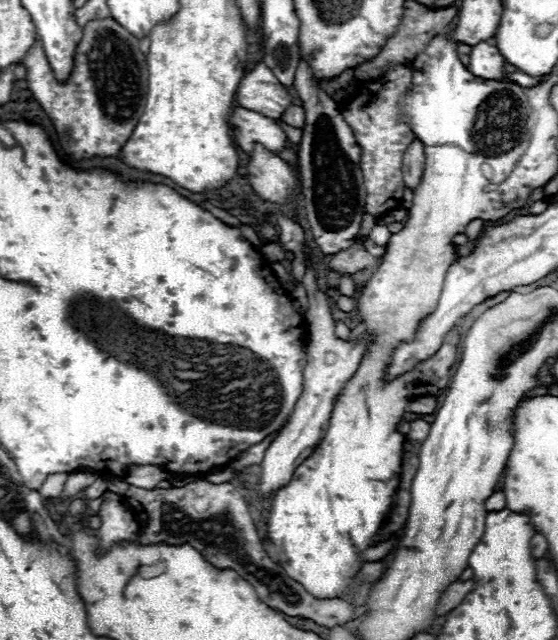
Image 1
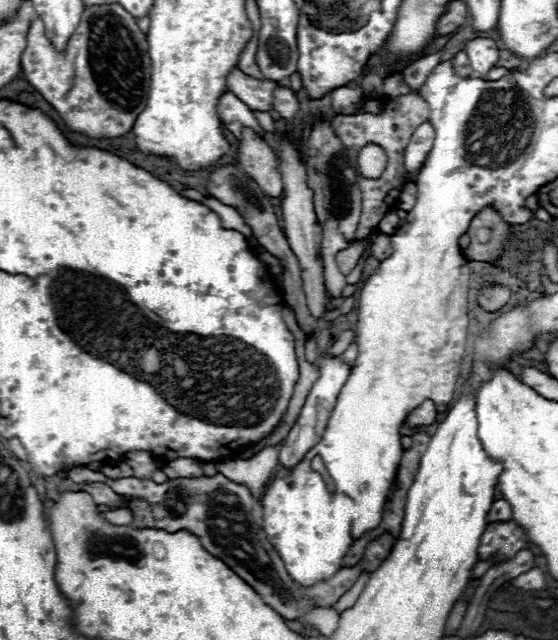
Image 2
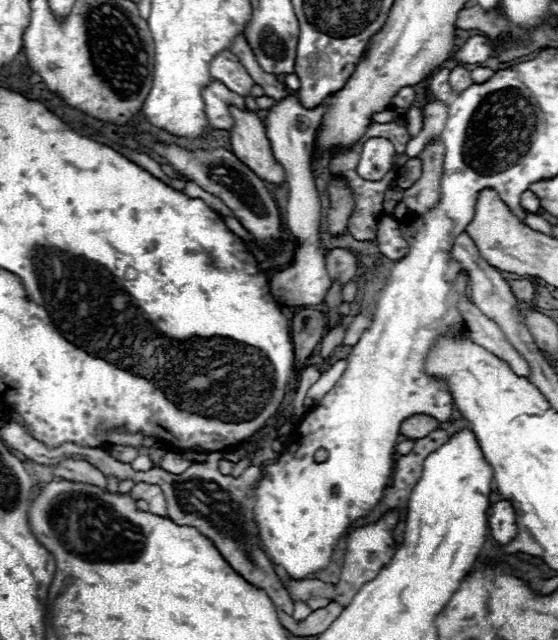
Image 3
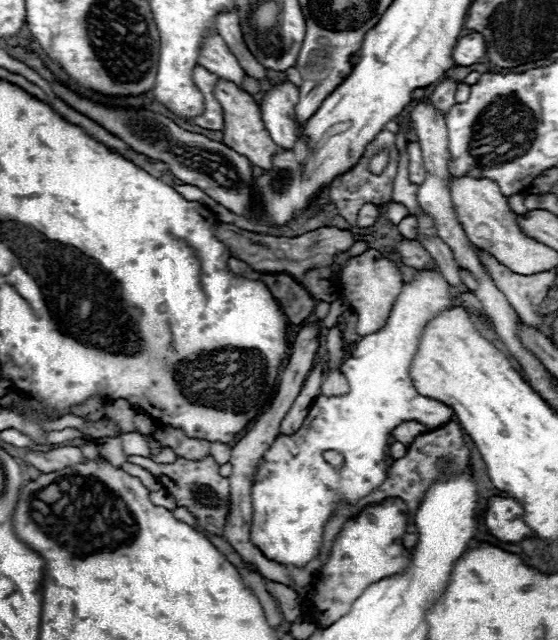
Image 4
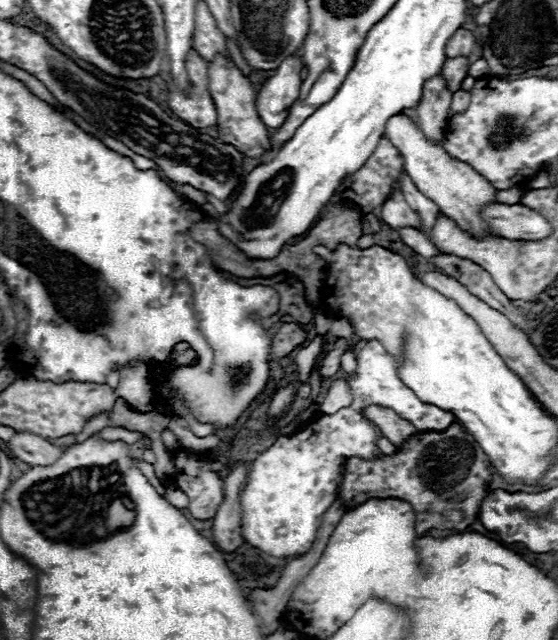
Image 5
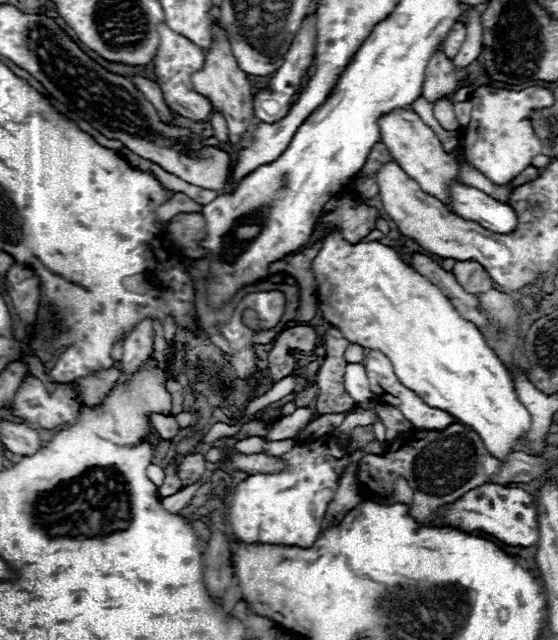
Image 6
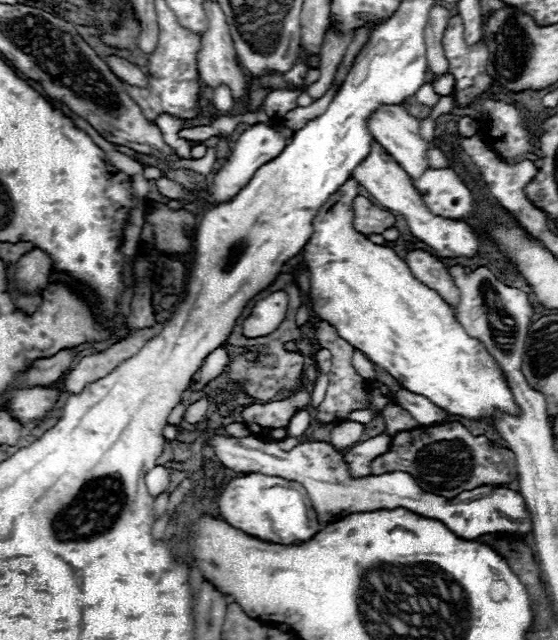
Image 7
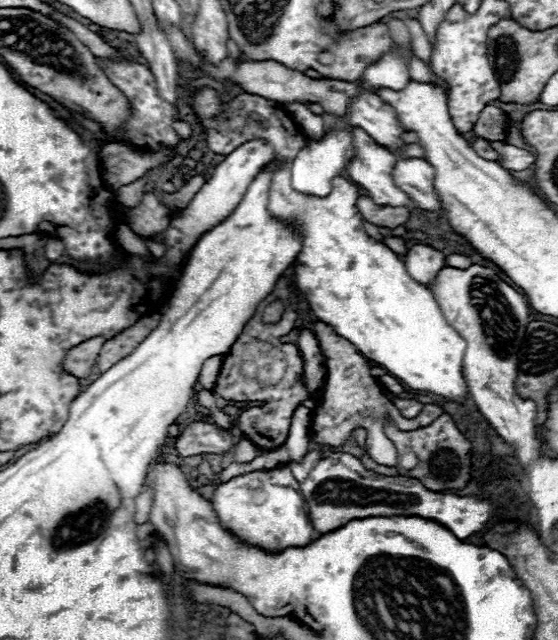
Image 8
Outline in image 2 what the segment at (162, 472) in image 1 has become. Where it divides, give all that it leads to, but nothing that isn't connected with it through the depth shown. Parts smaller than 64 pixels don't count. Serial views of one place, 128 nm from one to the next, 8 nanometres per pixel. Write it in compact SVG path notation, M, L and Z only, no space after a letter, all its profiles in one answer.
M128 452L124 462L134 468L136 478L150 478L154 470L154 458L148 452Z

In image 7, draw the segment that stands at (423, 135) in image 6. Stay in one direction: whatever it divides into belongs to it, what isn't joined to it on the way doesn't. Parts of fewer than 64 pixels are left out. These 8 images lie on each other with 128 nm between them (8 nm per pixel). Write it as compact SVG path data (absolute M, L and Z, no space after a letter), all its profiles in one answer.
M382 104L382 108L378 108L378 112L374 112L374 116L370 116L370 124L366 124L366 128L370 128L370 134L374 136L374 140L412 176L418 178L426 168L426 152L430 150L426 140L420 138L418 128L420 122L416 118L412 118L402 106L398 104Z

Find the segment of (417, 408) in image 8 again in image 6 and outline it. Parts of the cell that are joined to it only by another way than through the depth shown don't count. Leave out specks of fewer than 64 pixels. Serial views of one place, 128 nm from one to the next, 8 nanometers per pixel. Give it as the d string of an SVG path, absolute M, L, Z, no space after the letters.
M378 402L376 404L376 412L380 416L380 420L384 422L386 426L386 440L394 440L400 432L406 432L406 430L412 430L414 426L402 416L402 412L390 404L384 404L384 402Z

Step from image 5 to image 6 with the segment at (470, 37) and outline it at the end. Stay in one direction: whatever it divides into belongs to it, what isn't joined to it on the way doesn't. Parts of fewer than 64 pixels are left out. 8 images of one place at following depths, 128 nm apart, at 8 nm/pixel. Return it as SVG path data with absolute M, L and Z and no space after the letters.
M456 22L456 24L454 24L454 28L448 32L448 36L446 36L446 40L444 40L444 44L442 44L444 54L446 54L450 60L458 54L458 50L460 50L460 46L462 46L464 38L466 38L466 28L464 28L464 24L462 24L462 22Z

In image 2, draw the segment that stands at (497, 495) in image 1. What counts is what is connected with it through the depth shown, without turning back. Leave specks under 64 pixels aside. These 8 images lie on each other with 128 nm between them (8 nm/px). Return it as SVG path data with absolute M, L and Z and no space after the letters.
M496 500L488 512L488 522L510 522L512 520L512 508L506 500Z

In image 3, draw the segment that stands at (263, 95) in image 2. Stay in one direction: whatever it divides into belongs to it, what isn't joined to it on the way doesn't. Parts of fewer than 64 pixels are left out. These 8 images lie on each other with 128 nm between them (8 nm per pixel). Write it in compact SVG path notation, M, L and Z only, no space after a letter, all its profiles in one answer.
M222 50L214 56L214 60L210 62L210 76L220 80L228 90L240 96L248 96L250 88L254 86L254 80L246 72L246 68L242 68L240 60L230 50Z

